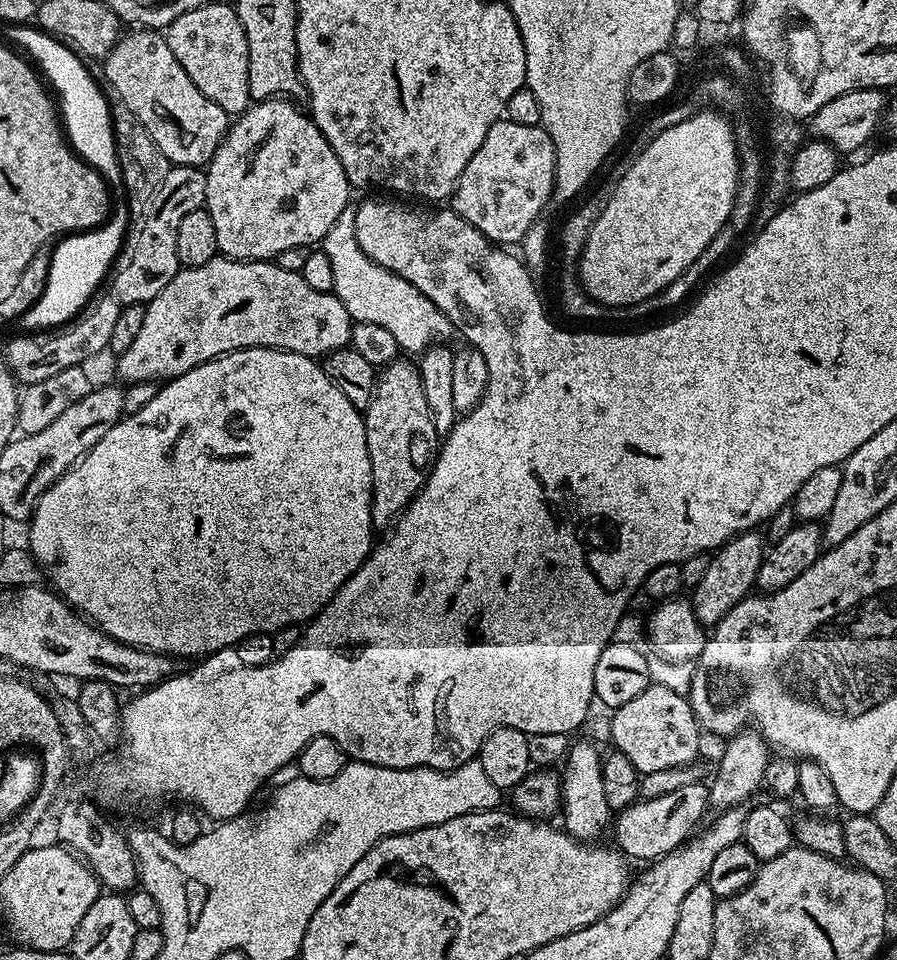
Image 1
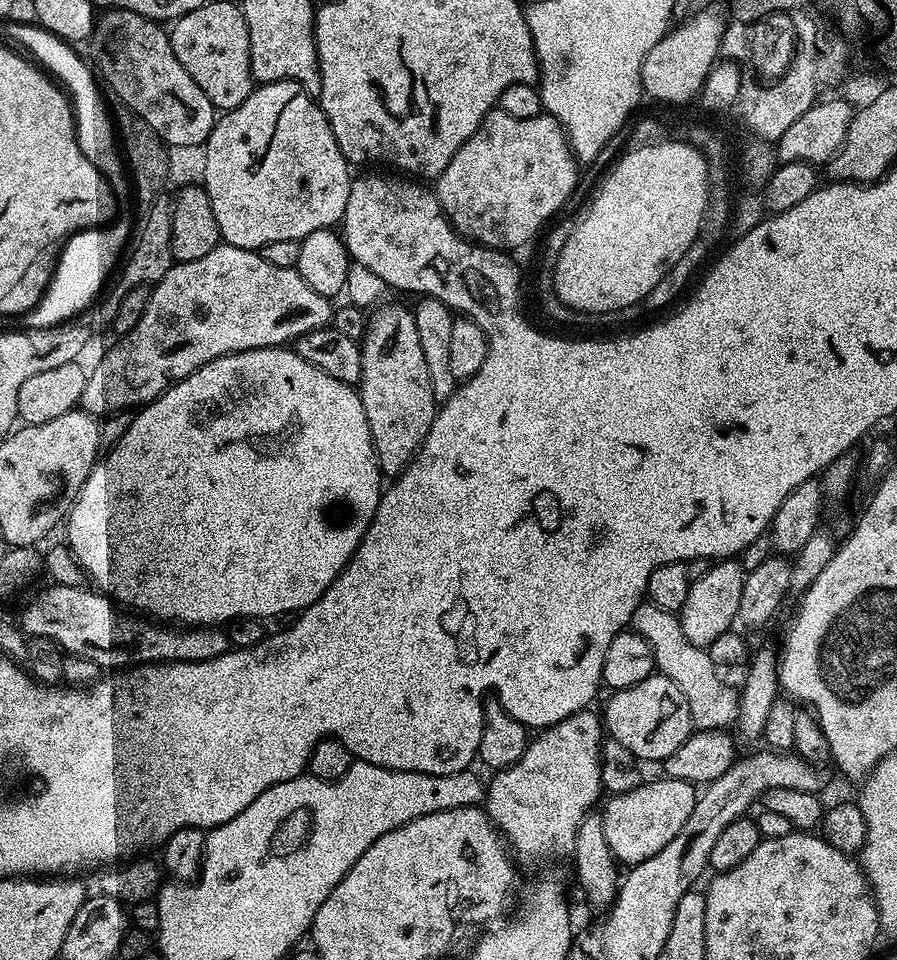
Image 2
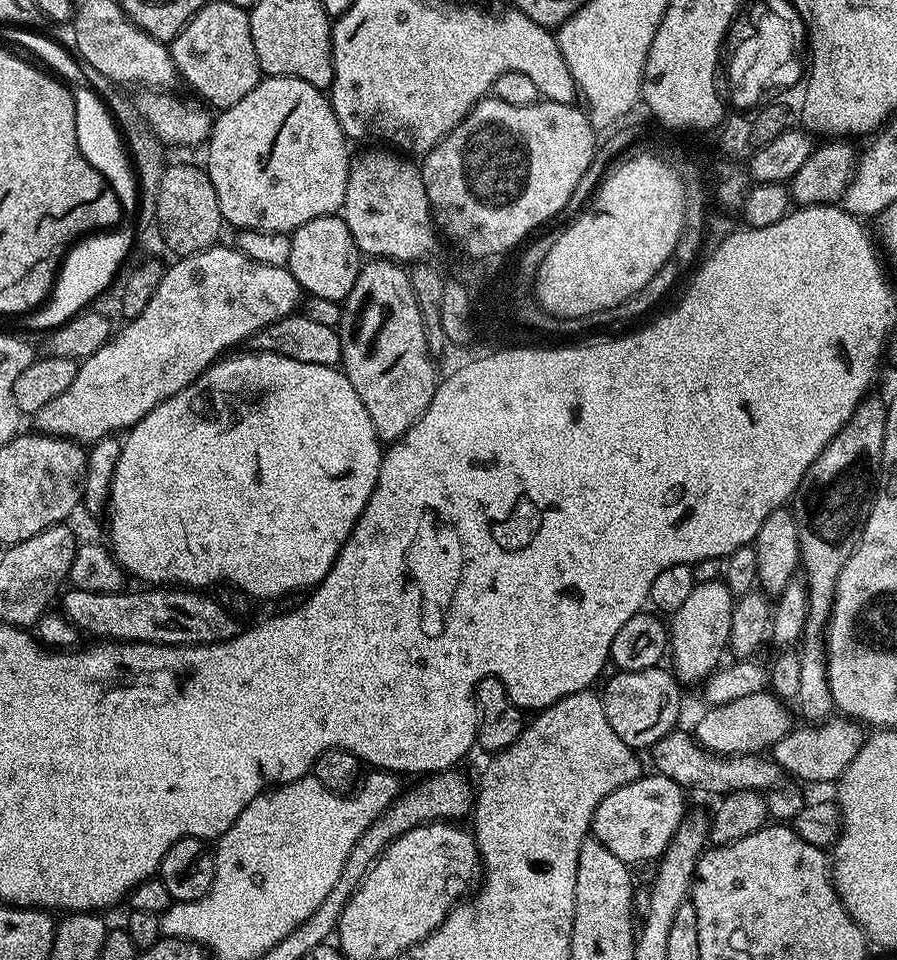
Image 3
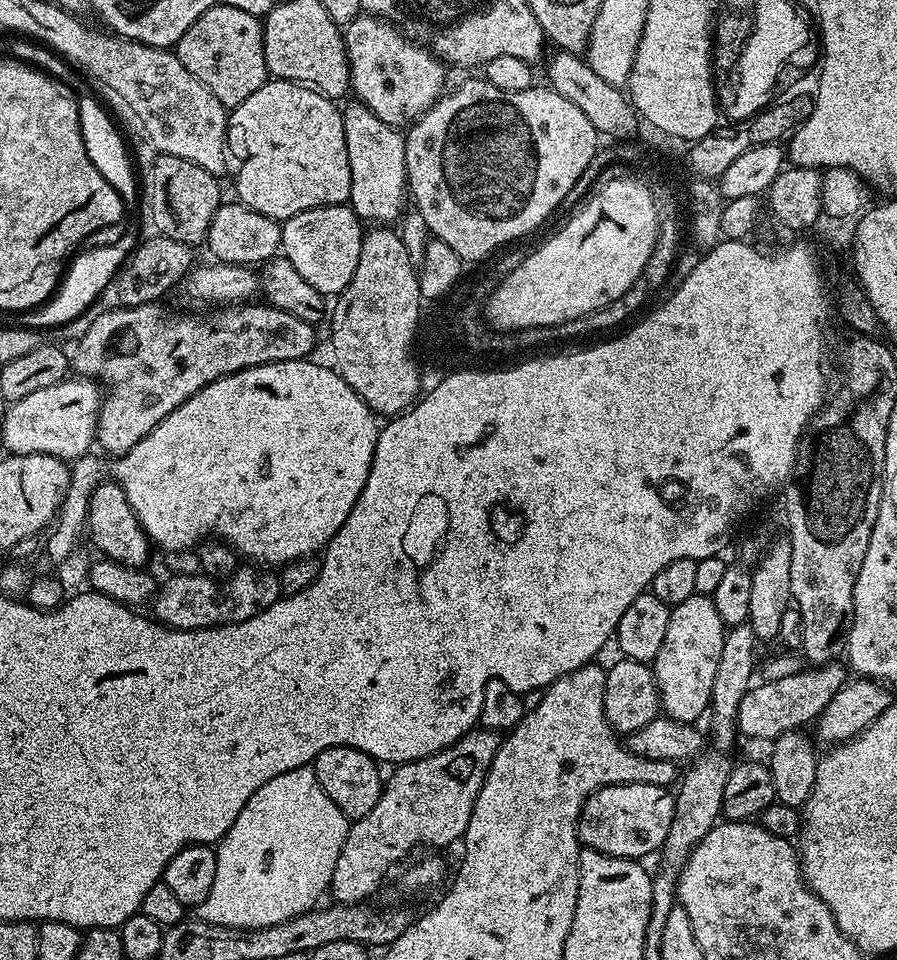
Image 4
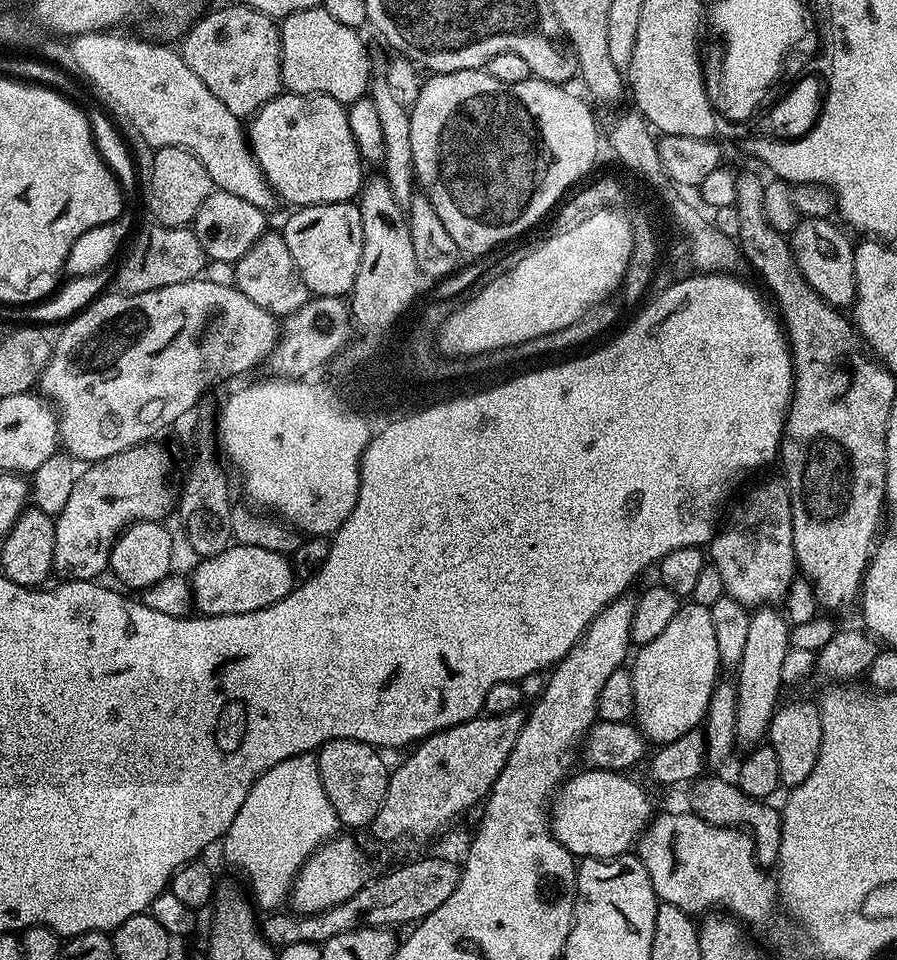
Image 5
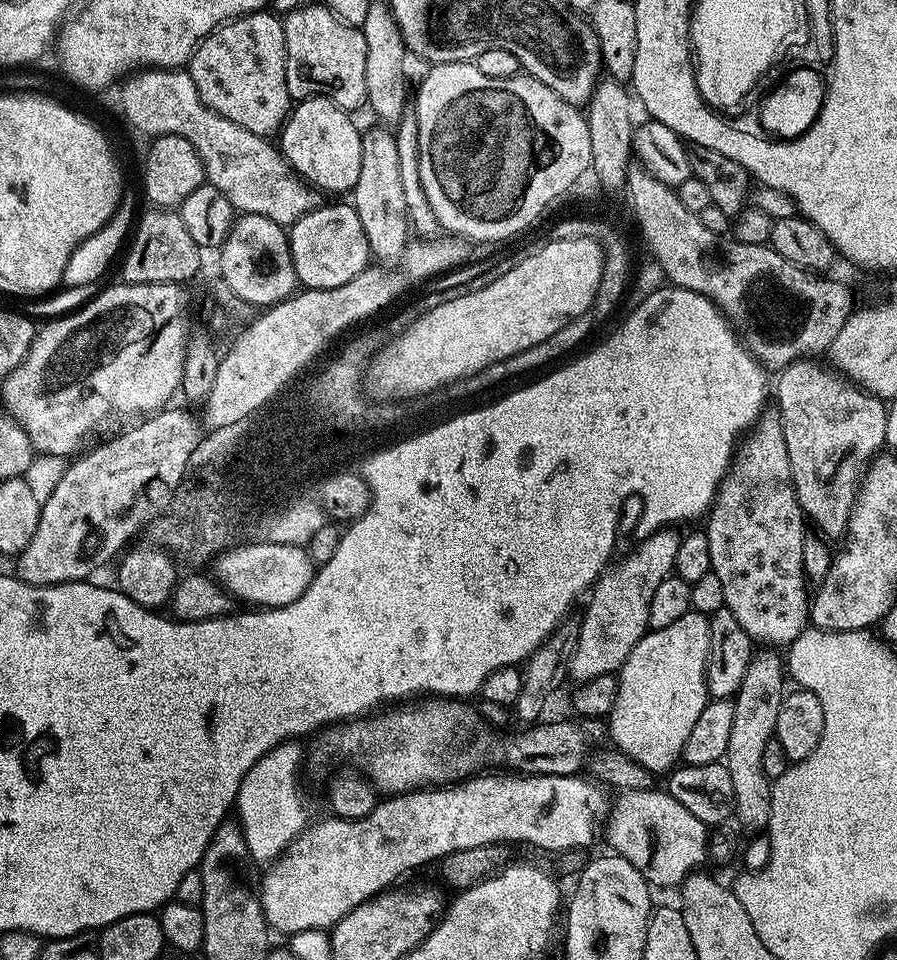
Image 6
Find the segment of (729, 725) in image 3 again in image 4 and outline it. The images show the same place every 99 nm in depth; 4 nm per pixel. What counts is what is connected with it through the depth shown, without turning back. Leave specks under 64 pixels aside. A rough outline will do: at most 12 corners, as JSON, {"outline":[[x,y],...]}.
{"outline":[[838,660],[761,681],[737,731],[771,742],[803,729],[847,683]]}

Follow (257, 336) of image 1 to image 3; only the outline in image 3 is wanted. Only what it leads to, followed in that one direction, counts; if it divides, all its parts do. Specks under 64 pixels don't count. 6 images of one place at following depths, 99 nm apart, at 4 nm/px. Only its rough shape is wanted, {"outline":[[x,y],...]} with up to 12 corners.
{"outline":[[181,256],[34,420],[91,446],[293,315],[287,268]]}

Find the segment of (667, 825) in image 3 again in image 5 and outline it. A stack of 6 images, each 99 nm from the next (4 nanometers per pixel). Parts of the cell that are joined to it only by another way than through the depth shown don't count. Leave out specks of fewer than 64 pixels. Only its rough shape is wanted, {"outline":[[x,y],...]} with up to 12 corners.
{"outline":[[623,772],[569,775],[552,837],[576,858],[625,855],[654,815]]}

